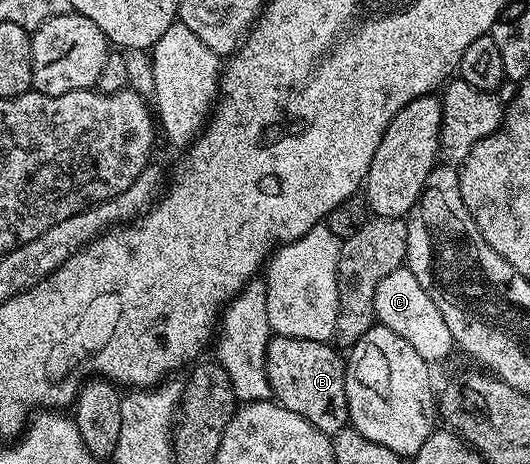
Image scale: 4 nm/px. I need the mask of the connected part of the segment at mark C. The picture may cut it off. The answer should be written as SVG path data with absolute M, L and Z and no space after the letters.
M406 267L389 271L389 275L385 275L377 285L375 319L378 324L389 327L389 331L397 331L397 335L401 335L401 339L405 339L405 343L409 343L409 347L413 347L413 351L417 351L417 355L421 355L421 359L428 363L445 360L451 349L456 348L453 335L449 335L449 326L445 324L441 311L437 311L437 303L429 299L425 287L417 283Z

